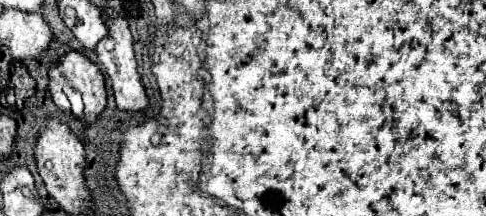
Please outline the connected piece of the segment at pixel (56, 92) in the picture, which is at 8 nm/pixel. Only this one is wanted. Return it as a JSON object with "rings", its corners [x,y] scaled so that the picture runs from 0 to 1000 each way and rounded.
{"rings":[[[146,236],[130,255],[113,310],[105,310],[101,356],[105,356],[101,412],[105,412],[109,477],[130,523],[146,532],[146,486],[138,468],[138,440],[130,431],[130,403],[142,394],[171,440],[175,560],[179,569],[204,560],[208,523],[220,495],[220,412],[216,412],[212,338],[195,292],[187,292],[175,255]]]}

